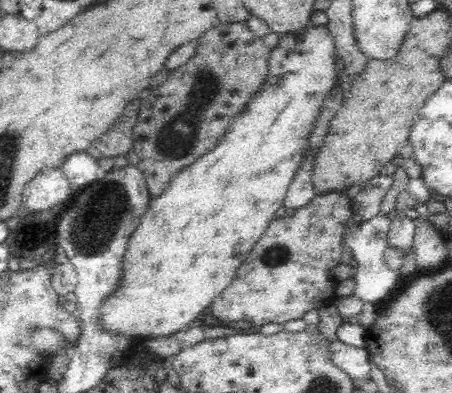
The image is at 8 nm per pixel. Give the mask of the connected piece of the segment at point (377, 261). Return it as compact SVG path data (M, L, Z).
M388 214L376 216L368 222L358 219L344 236L343 250L349 250L353 260L357 264L354 279L356 280L355 290L352 295L364 302L372 302L375 306L386 301L400 287L398 272L391 270L384 259L384 252L388 250L388 234L390 230L390 219Z

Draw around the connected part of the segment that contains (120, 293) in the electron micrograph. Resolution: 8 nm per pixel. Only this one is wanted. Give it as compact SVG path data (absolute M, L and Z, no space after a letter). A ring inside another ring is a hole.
M312 25L303 31L294 31L279 35L278 42L274 49L271 50L268 59L268 76L263 87L255 94L255 97L247 104L247 109L239 112L236 118L232 120L232 124L225 132L225 136L217 142L217 145L203 155L200 155L192 164L178 171L168 183L161 196L150 201L150 205L146 213L140 219L140 223L136 231L130 238L128 247L124 254L123 268L121 269L122 284L116 286L116 292L112 292L112 296L108 296L104 302L100 304L100 312L96 315L100 317L100 325L104 327L105 332L111 334L120 334L128 336L131 339L150 340L150 338L166 338L176 332L182 332L190 328L190 324L200 316L200 312L204 312L218 294L220 294L234 280L238 266L246 260L248 252L252 250L252 246L256 244L256 240L260 240L262 232L265 232L270 225L270 221L276 218L276 212L285 204L286 192L288 186L292 182L292 178L296 174L298 168L305 158L306 144L309 144L308 137L311 135L312 129L322 110L322 106L326 99L332 94L332 88L336 86L338 79L338 71L340 66L336 66L335 42L332 33L327 26Z

